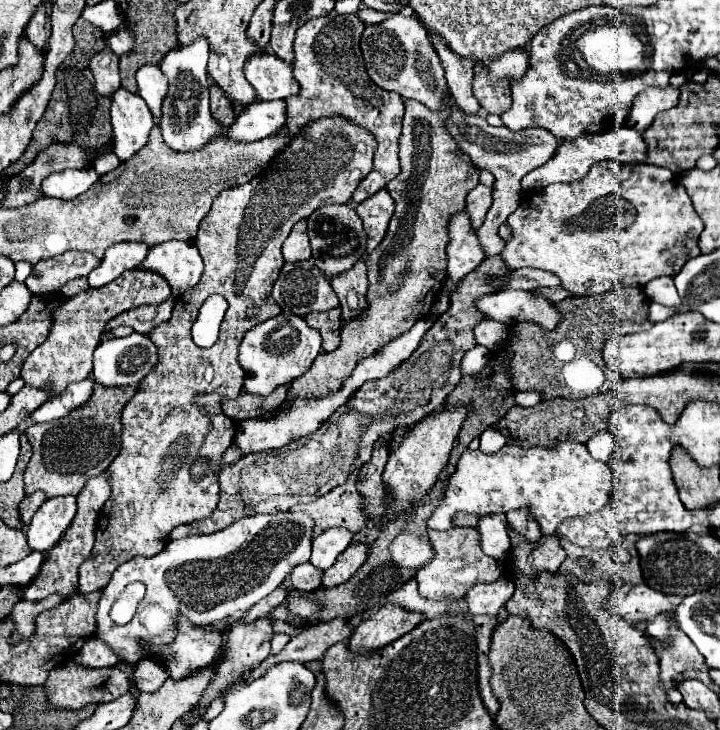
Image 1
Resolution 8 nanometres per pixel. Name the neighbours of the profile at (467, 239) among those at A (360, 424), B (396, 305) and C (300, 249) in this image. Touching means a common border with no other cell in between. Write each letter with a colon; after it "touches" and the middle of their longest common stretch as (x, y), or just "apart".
A: touches (473, 271)
B: touches (449, 240)
C: apart

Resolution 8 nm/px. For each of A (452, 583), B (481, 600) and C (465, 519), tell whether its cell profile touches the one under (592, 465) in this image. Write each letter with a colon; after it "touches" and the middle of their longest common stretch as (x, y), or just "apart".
A: touches (442, 530)
B: apart
C: touches (464, 512)

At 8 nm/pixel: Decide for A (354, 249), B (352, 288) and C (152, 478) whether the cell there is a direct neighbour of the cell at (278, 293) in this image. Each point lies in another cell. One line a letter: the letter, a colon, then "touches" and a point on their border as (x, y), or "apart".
A: touches (318, 268)
B: touches (333, 290)
C: touches (272, 288)

